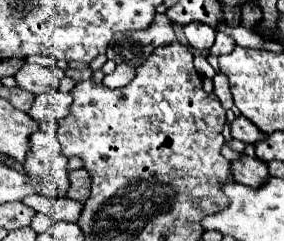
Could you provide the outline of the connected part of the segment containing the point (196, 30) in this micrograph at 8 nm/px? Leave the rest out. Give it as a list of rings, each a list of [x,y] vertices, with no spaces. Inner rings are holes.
[[[200,22],[186,24],[184,34],[188,38],[188,46],[192,46],[196,50],[208,50],[214,44],[214,38],[216,38],[216,30],[212,26],[206,26],[206,24],[200,24]]]

